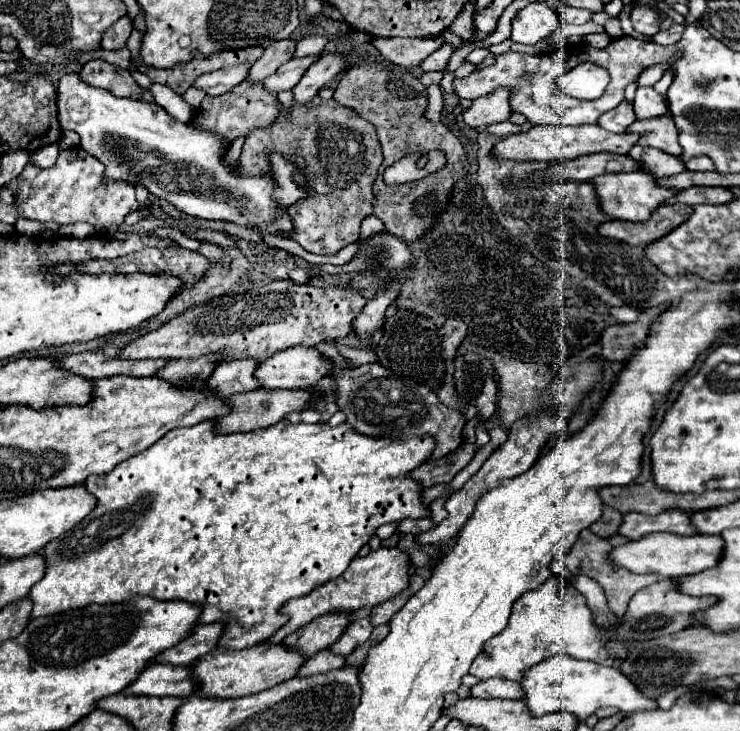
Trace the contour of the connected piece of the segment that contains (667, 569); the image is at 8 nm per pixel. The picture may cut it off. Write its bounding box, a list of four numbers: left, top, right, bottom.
[610,533,724,579]

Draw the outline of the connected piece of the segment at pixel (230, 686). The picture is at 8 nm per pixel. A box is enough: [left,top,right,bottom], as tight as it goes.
[194,641,306,699]

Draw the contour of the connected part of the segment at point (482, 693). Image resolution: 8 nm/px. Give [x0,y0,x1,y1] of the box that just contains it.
[472,679,524,699]

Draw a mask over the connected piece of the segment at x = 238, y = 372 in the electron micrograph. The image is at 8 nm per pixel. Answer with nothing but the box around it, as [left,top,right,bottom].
[208,359,258,397]

